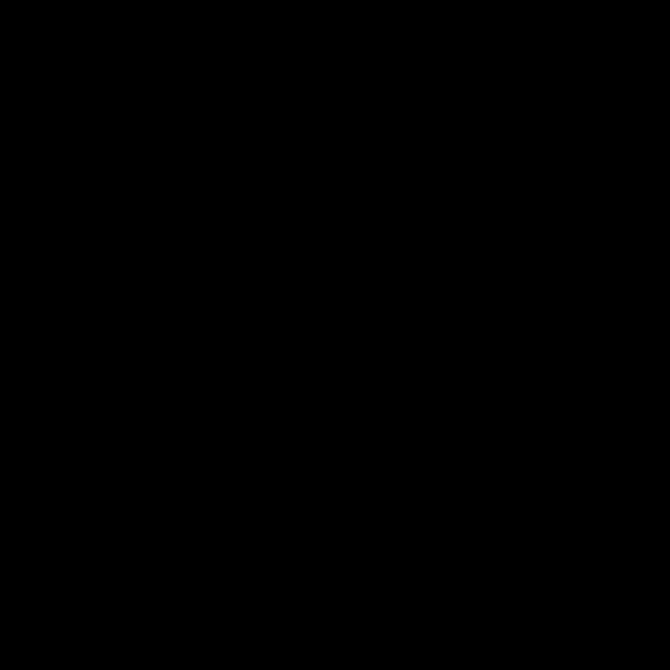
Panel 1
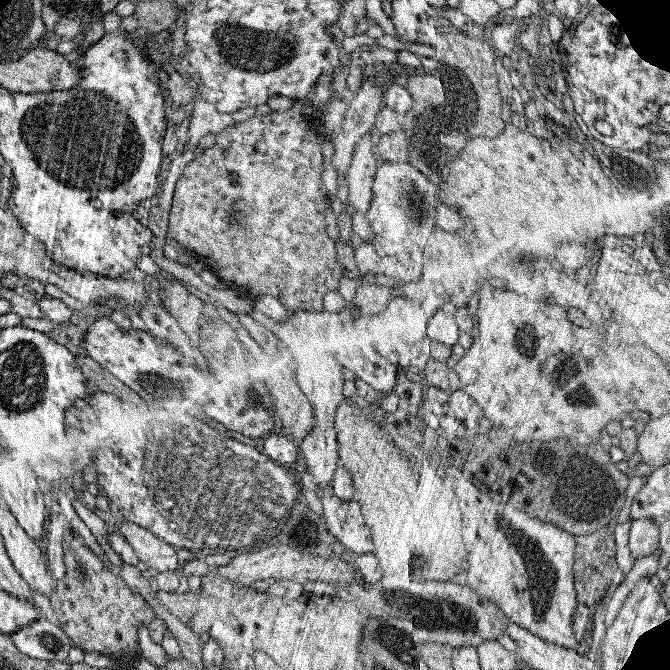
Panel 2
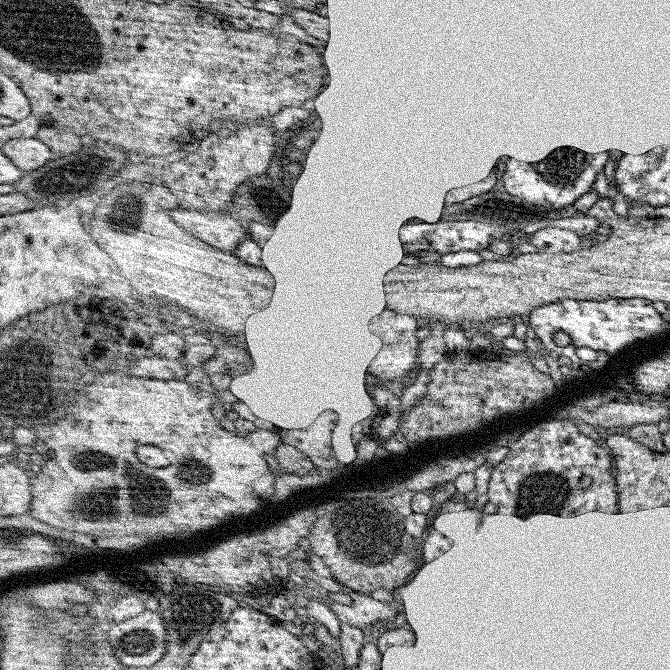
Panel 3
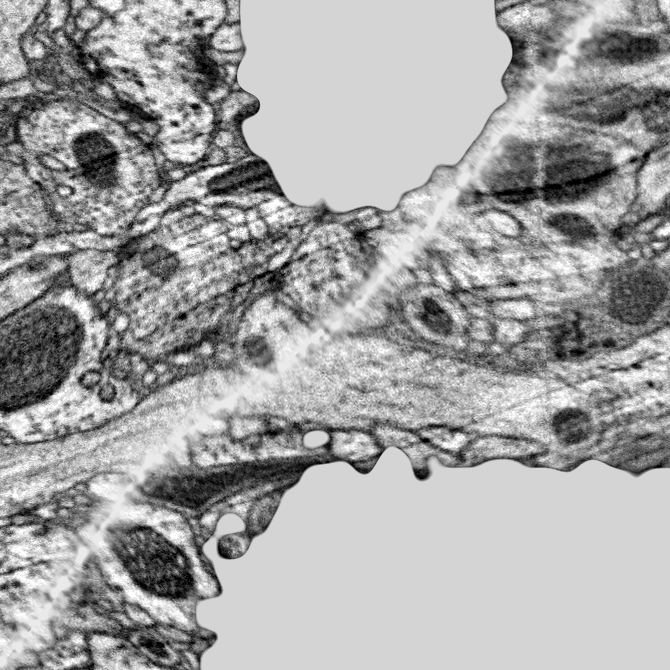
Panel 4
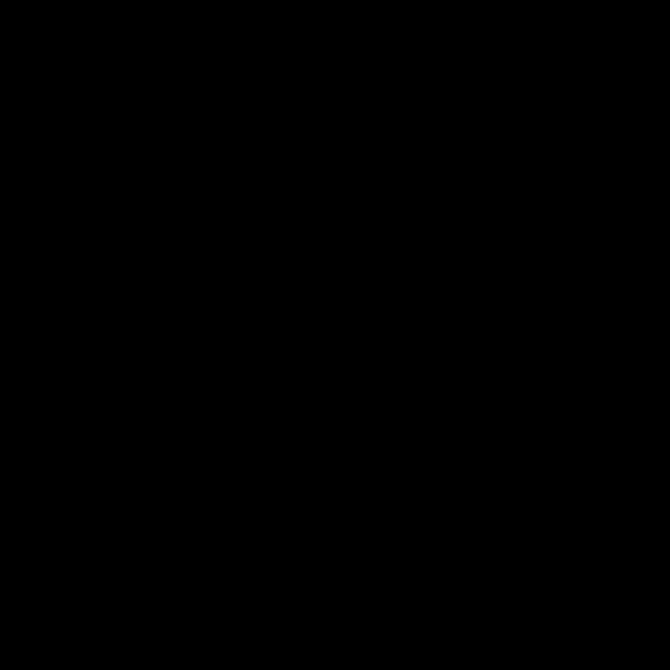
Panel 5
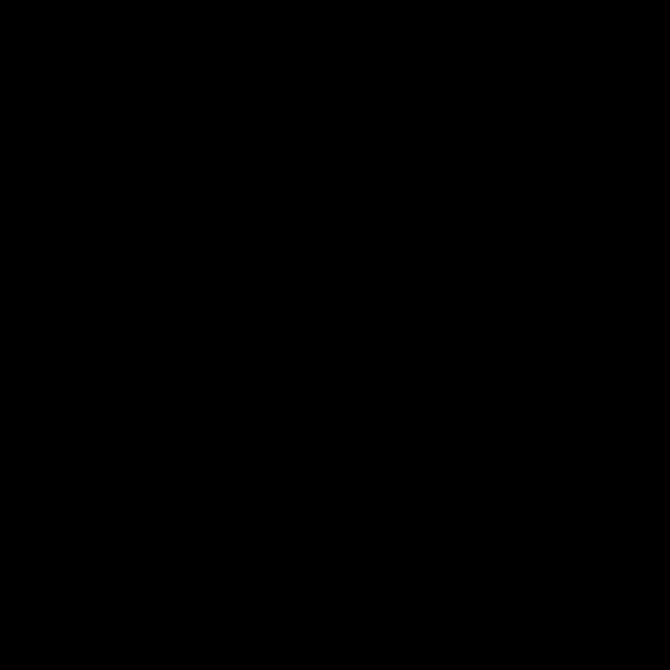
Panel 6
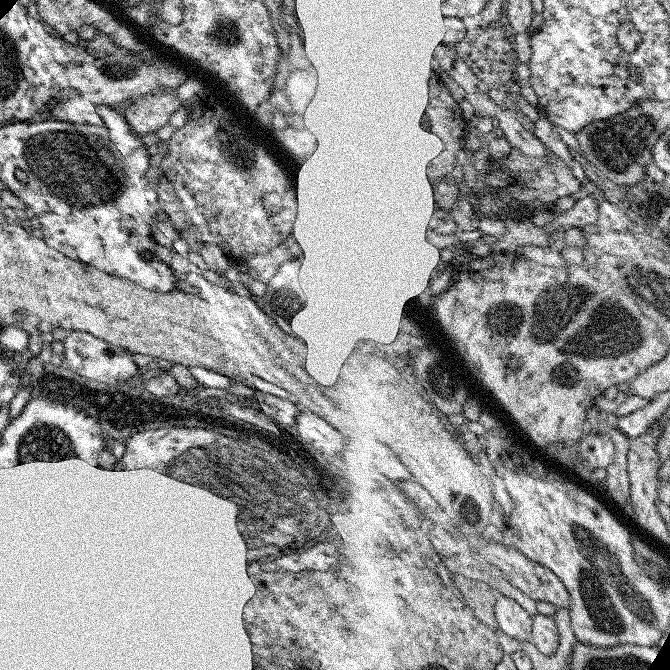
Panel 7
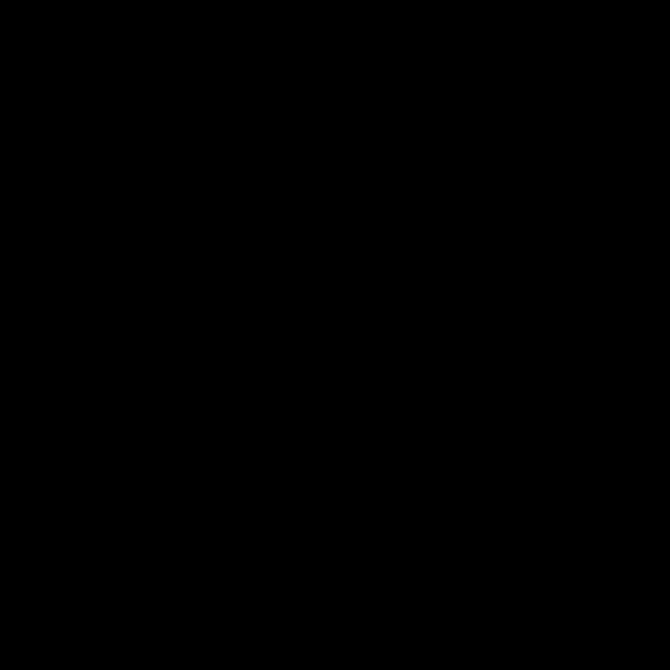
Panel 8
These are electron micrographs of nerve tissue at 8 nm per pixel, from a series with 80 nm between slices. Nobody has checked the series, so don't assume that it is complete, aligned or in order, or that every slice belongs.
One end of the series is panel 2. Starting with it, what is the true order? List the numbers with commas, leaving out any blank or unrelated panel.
2, 3, 4, 7

